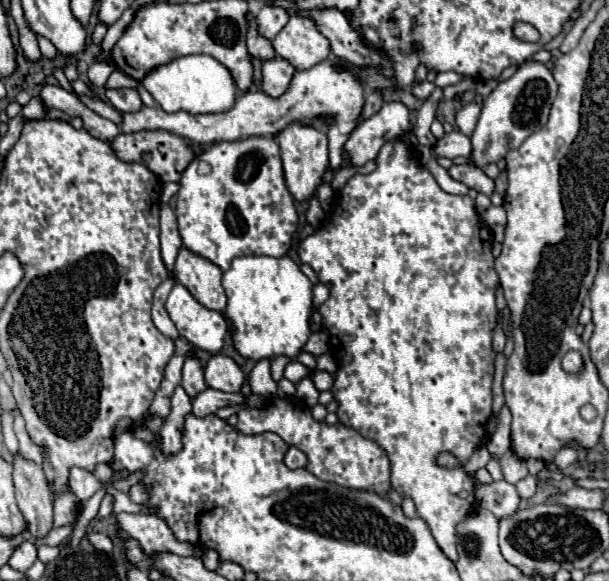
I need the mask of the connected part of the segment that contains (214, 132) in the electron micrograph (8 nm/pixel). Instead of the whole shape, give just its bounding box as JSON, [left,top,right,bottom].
[122,59,364,175]

